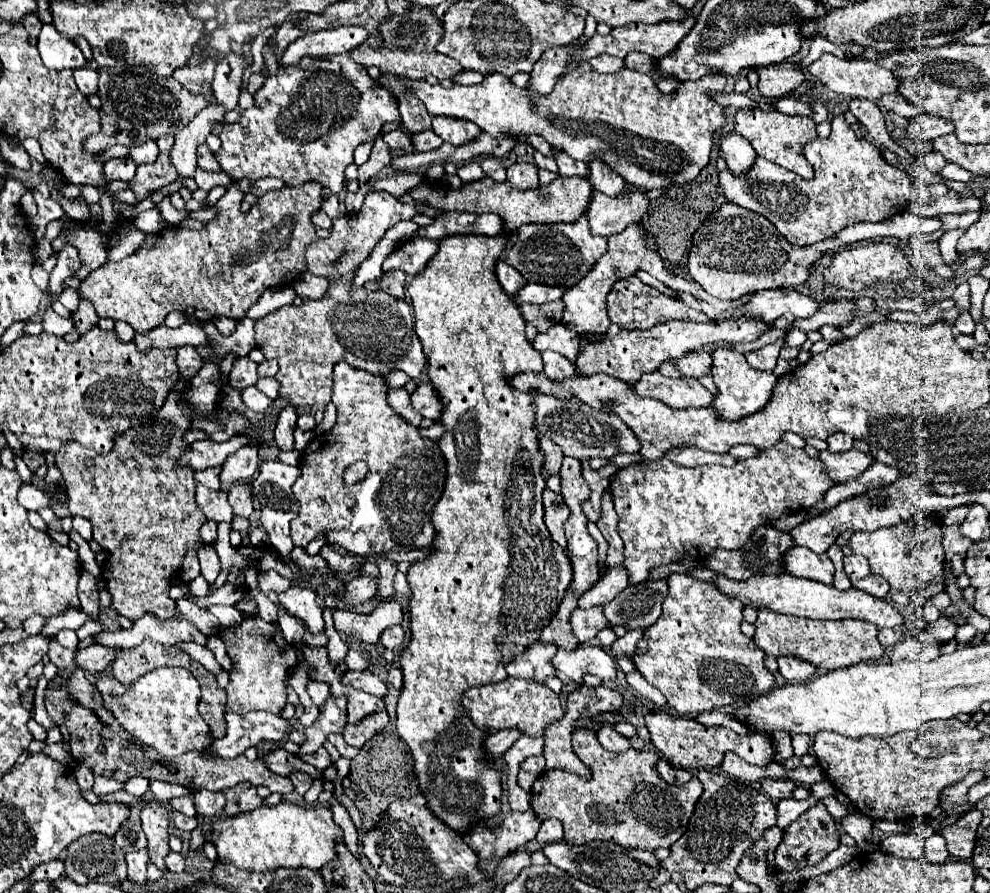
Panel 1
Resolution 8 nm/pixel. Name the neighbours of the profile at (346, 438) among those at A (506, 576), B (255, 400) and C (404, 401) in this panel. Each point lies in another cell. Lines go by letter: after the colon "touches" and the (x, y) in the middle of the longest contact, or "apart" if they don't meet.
A: touches (441, 494)
B: apart
C: touches (398, 413)

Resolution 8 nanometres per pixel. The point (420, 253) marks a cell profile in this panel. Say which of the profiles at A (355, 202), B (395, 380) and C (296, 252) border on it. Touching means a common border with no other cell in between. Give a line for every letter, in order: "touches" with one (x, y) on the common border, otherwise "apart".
A: apart
B: apart
C: apart

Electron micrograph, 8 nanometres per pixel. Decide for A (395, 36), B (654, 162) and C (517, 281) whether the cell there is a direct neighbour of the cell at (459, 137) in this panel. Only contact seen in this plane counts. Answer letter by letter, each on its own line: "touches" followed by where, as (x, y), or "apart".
A: apart
B: touches (460, 118)
C: apart

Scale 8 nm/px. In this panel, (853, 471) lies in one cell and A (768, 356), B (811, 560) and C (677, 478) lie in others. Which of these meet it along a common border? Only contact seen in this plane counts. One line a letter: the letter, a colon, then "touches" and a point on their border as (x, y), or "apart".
A: apart
B: apart
C: touches (827, 470)

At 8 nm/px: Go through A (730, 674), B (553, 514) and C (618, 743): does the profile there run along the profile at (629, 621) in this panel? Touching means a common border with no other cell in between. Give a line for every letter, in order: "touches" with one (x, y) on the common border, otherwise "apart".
A: touches (661, 605)
B: apart
C: apart

